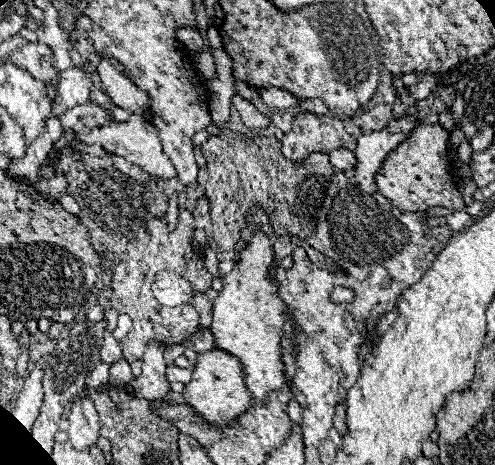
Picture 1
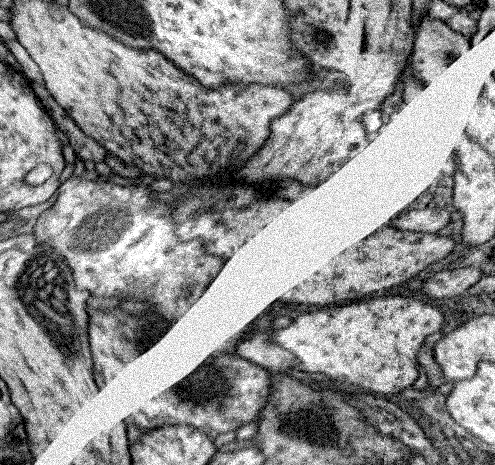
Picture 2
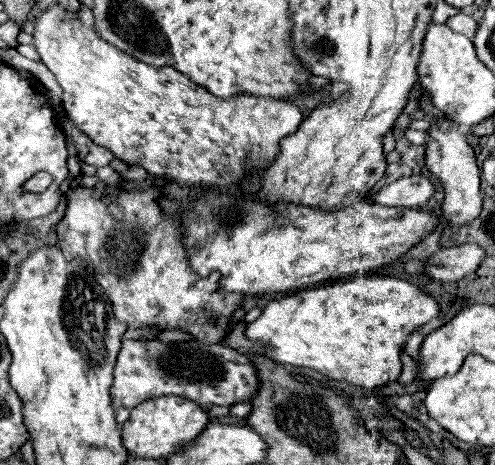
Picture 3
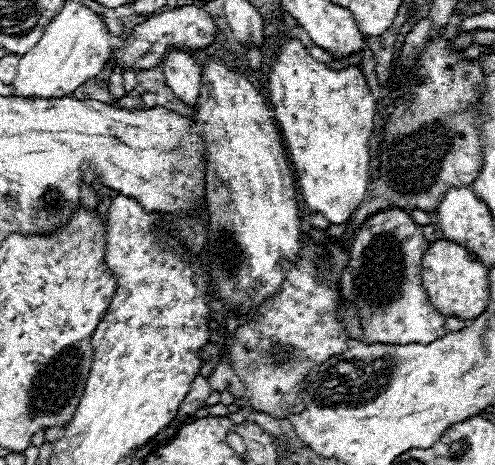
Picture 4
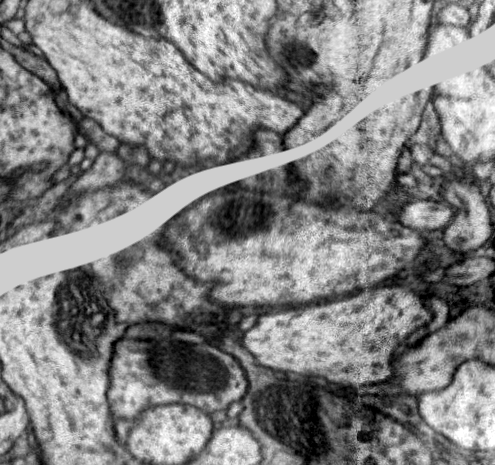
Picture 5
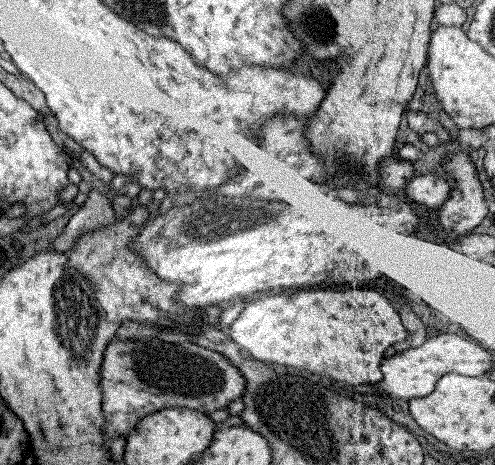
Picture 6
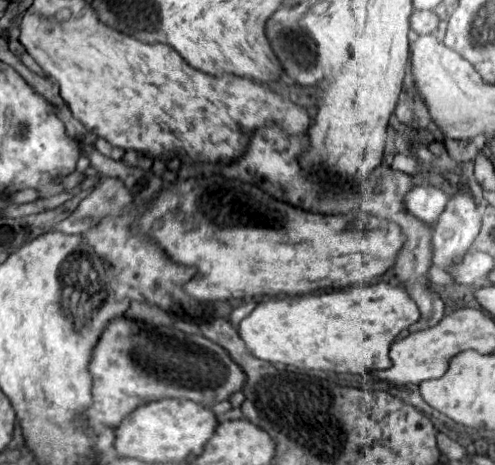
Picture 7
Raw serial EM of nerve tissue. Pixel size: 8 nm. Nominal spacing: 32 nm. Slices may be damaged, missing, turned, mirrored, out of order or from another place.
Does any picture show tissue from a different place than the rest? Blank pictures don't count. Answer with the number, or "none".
1

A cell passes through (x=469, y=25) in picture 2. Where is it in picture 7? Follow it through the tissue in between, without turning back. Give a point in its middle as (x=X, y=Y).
(x=423, y=22)

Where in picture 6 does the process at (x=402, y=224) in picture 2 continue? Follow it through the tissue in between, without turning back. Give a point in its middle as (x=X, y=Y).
(x=430, y=192)

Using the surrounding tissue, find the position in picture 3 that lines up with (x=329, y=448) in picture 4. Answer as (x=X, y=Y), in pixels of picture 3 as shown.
(x=24, y=273)

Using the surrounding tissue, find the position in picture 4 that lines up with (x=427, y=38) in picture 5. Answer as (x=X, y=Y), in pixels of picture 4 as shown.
(x=32, y=93)

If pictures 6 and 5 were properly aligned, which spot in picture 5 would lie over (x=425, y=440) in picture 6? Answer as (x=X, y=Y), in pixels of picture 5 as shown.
(x=434, y=439)

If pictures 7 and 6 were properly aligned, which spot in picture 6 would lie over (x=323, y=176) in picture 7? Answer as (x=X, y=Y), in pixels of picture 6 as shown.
(x=335, y=148)

